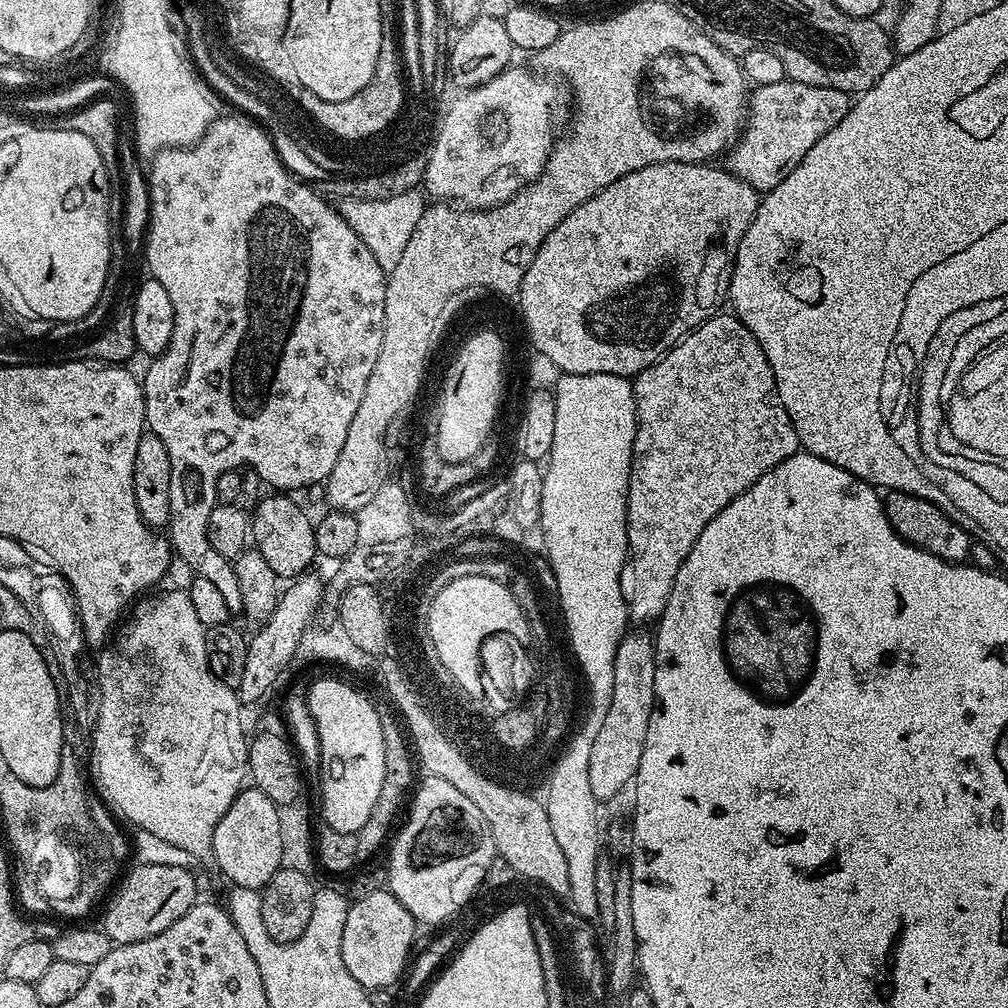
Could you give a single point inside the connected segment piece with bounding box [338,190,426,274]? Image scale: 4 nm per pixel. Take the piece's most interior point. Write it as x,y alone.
386,225

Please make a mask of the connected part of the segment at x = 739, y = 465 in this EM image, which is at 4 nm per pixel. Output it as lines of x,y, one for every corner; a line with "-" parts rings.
717,314
693,328
662,359
634,378
636,437
626,506
628,559
620,575
620,589
629,617
640,626
647,620
659,621
670,590
674,590
674,578
678,578
682,562
698,542
698,534
738,494
750,490
762,474
774,470
778,462
786,462
800,448
794,422
790,422
790,414
778,398
774,370
766,362
758,338
737,316
727,315

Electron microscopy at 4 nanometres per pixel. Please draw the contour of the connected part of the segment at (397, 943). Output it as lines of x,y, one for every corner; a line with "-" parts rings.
381,890
361,900
353,900
342,930
342,962
346,962
346,970
350,970
364,988
391,989
395,980
405,975
404,967
408,964
416,932
418,936
418,921
406,906
402,906
402,902
398,902
398,898
394,898
392,892

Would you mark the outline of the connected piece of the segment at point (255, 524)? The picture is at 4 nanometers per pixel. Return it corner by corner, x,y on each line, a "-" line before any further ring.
268,494
257,503
254,511
251,513
252,535
254,548
266,558
267,565
274,570
274,574
281,581
291,582
298,576
305,575
309,571
308,568
312,564
312,559
317,559
318,553
316,550
316,529
314,527
313,517
308,517
294,501
291,500
291,495
288,494

